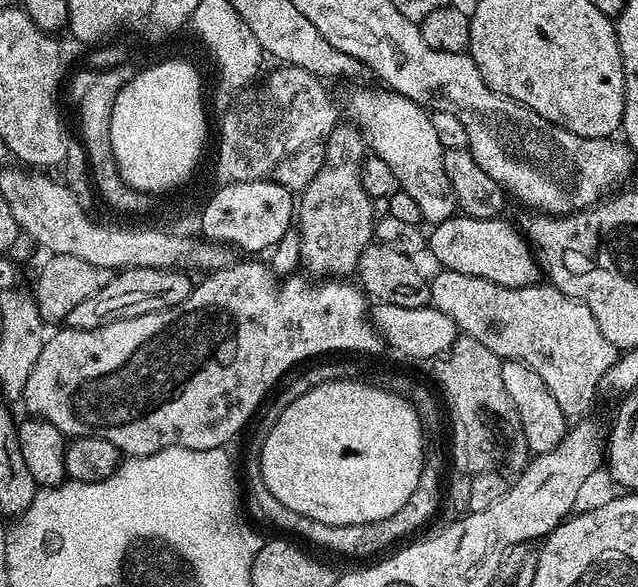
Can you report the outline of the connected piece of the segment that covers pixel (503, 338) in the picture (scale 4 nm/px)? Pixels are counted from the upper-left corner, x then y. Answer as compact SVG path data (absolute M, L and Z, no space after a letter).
M437 271L437 276L431 277L432 298L431 307L442 310L456 323L457 329L463 335L474 338L486 346L501 361L521 360L554 394L554 402L562 406L562 414L569 418L584 418L589 415L592 403L596 400L596 392L601 391L602 374L614 366L618 350L602 334L598 322L594 322L594 314L582 301L567 297L553 286L543 288L543 283L528 284L525 288L498 286L498 282L490 282L486 278L474 278L470 274Z

